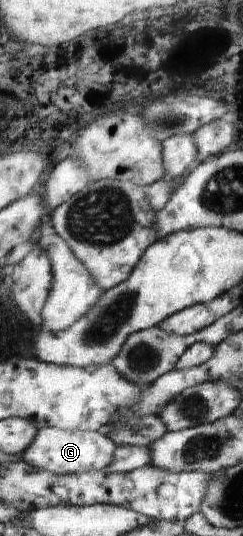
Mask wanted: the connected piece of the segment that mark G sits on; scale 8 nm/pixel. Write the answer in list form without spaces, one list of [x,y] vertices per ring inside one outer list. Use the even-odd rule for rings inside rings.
[[[45,427],[35,433],[34,441],[21,454],[29,467],[35,467],[56,475],[82,473],[86,470],[103,471],[114,460],[116,444],[100,431],[66,431],[57,427]]]

